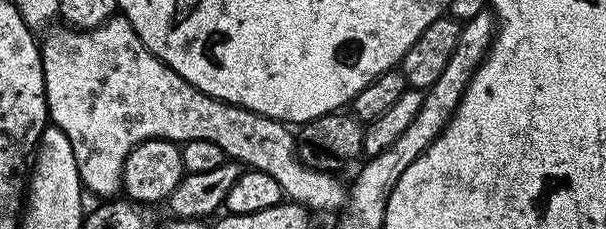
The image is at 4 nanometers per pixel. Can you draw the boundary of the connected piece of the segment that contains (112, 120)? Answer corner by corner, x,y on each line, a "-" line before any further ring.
115,16
107,20
103,26
96,27
95,30
76,30
73,28
62,28
64,30
51,29
46,35
47,38
41,43
42,52
42,71
44,72
44,88
46,89
46,109
48,111
49,121
56,127
60,128
60,132
64,132
64,136
68,136
68,140
72,143
72,156
76,156
76,168
80,172
80,180
83,187
87,191
90,190
102,200
110,200
122,190
122,173
124,172
124,164
128,160
128,156
142,142
150,142
153,138
160,138
167,142
184,143
191,142
193,138
196,140
212,140
212,144
216,144
221,148
227,156
227,159
242,163
243,167
251,170
259,170
260,172
268,172
268,176
272,176
280,184
283,195
291,202
299,202
311,212
317,210
334,210
341,211
348,193
347,187
342,186
342,182
333,173
317,170
311,166
305,166
298,155
298,144
296,134
293,129
285,122
277,122
274,118
269,118
263,114
252,112
248,108
240,108
236,104
228,104
224,100
216,100
212,96
208,96
204,92
200,92
192,84
188,84
188,80
184,80
184,76
180,76
176,72
172,72
172,68
168,68
168,64
164,64
153,54
149,48
140,40
140,36
136,36
136,32
132,28
129,20
121,16

